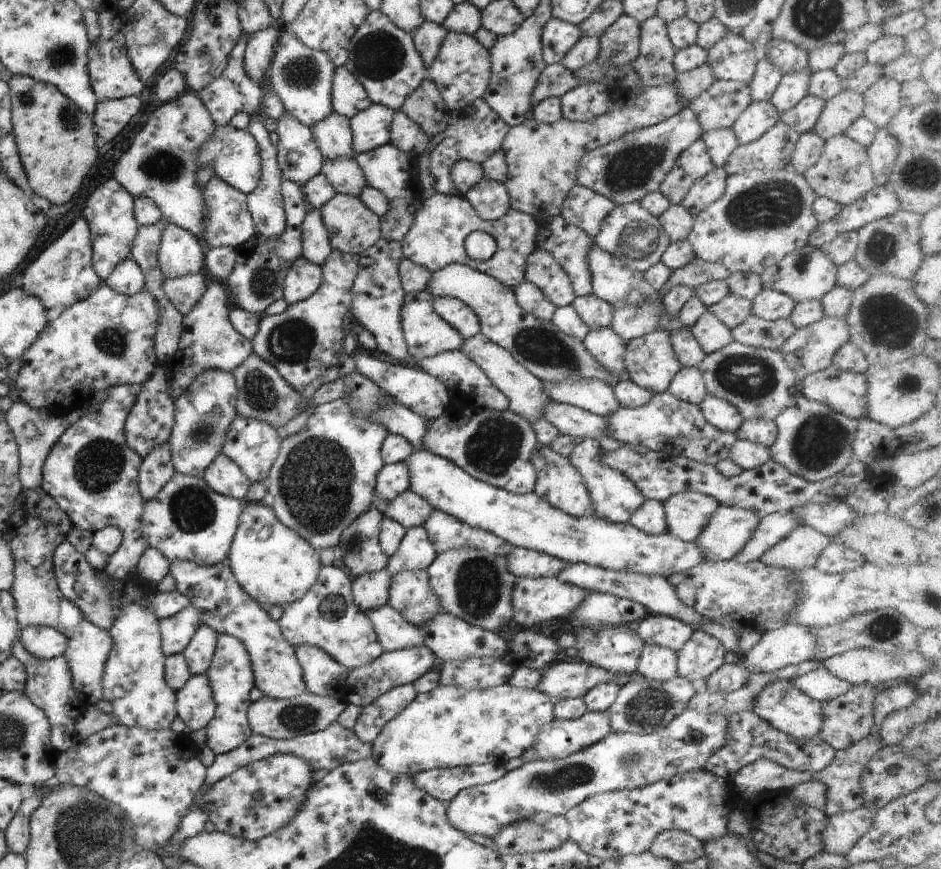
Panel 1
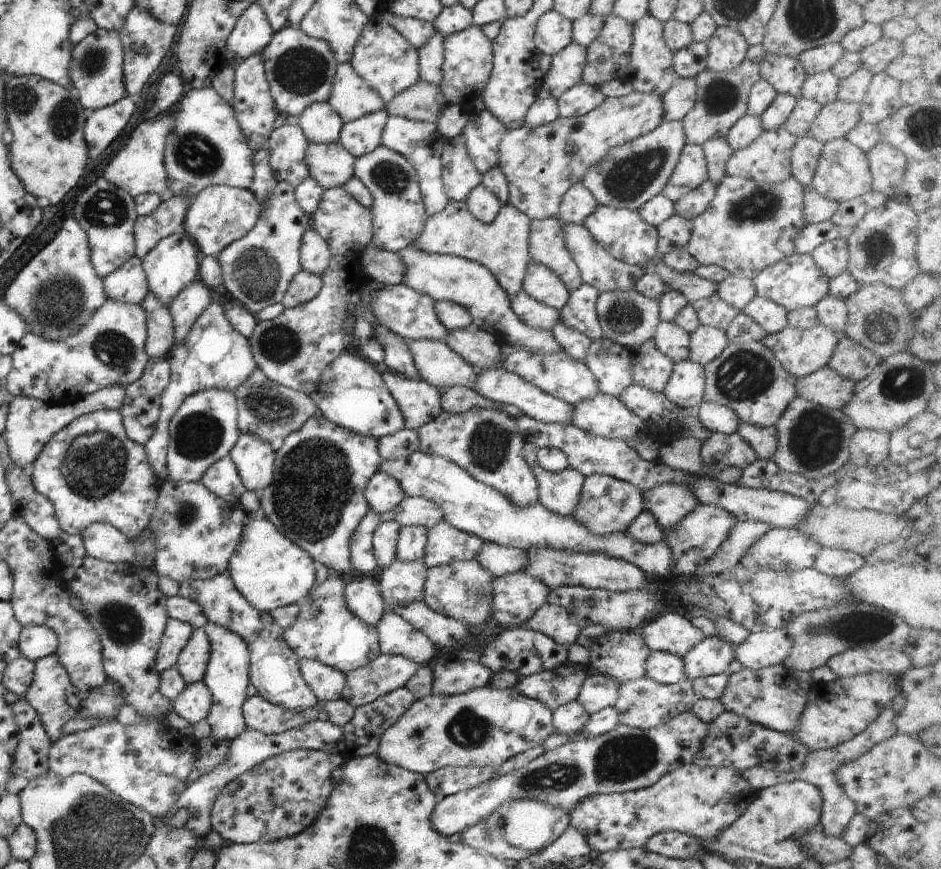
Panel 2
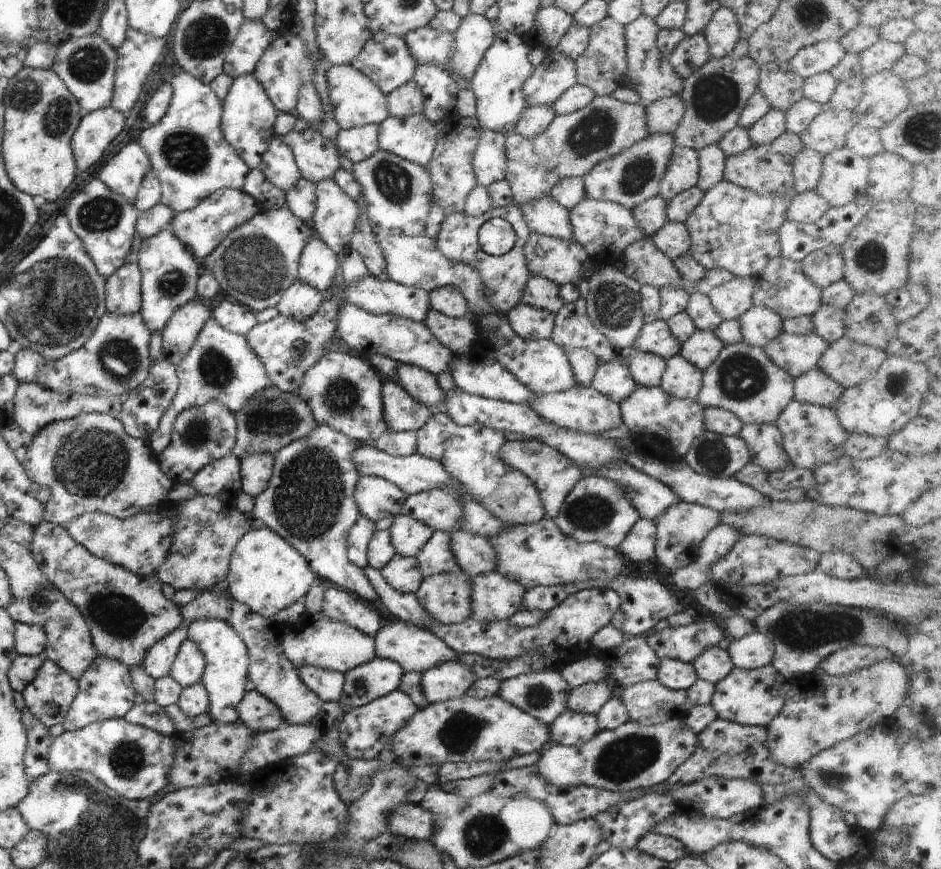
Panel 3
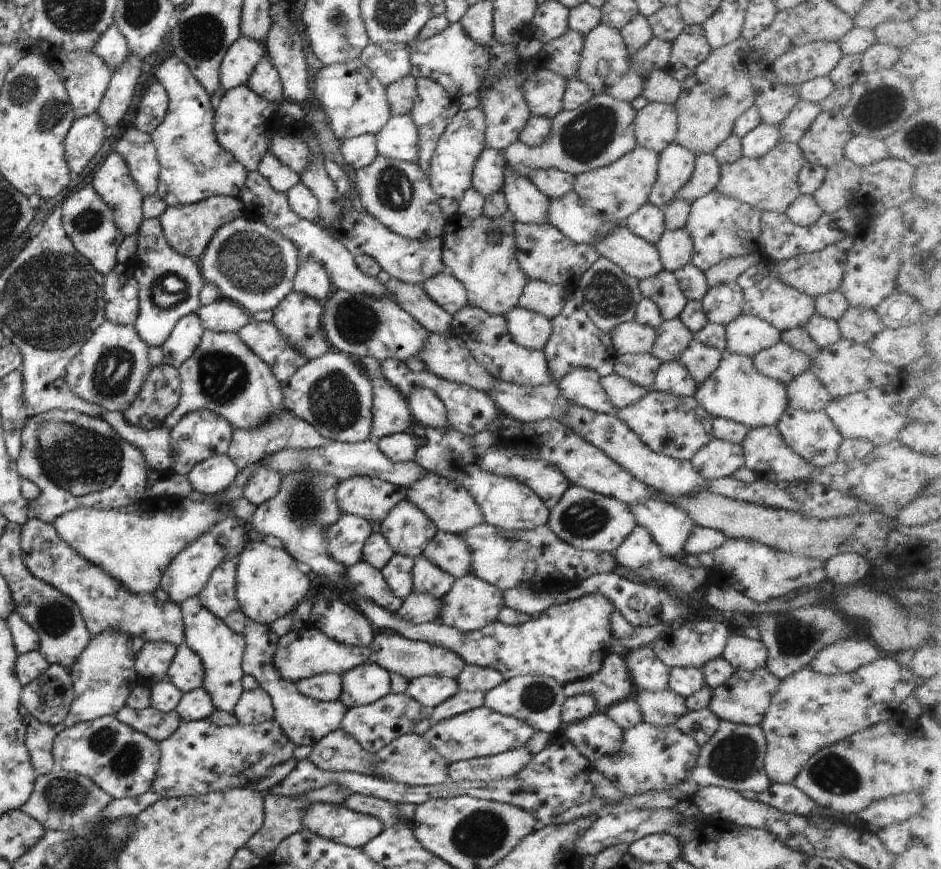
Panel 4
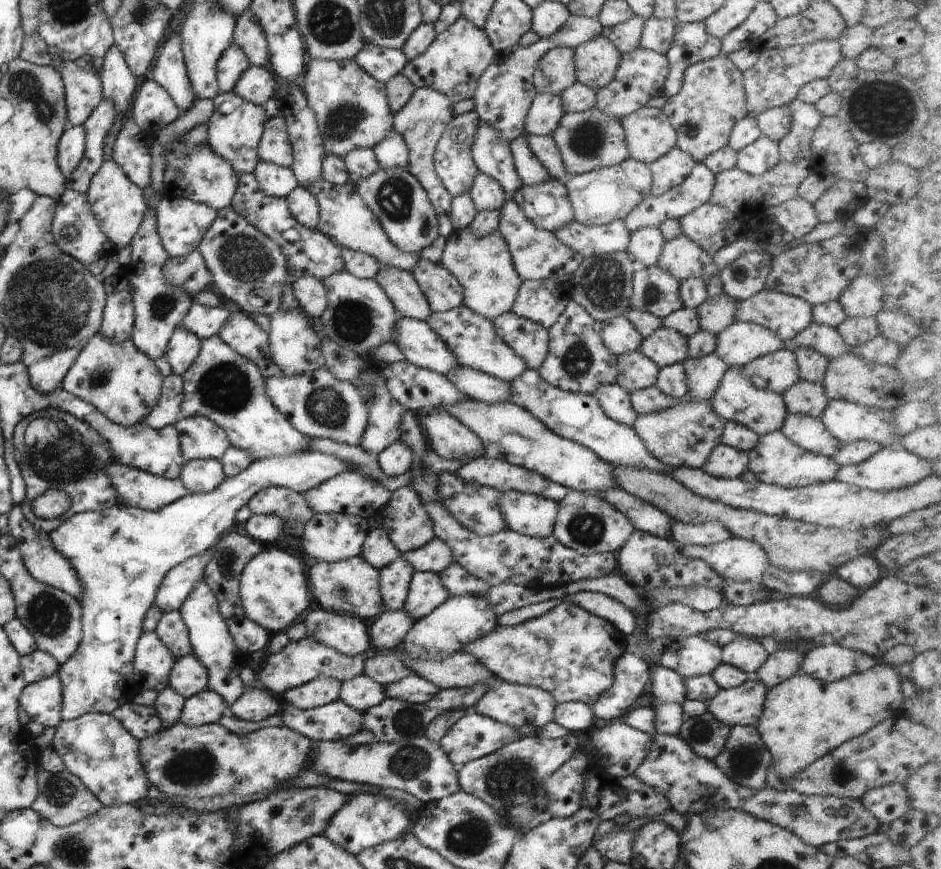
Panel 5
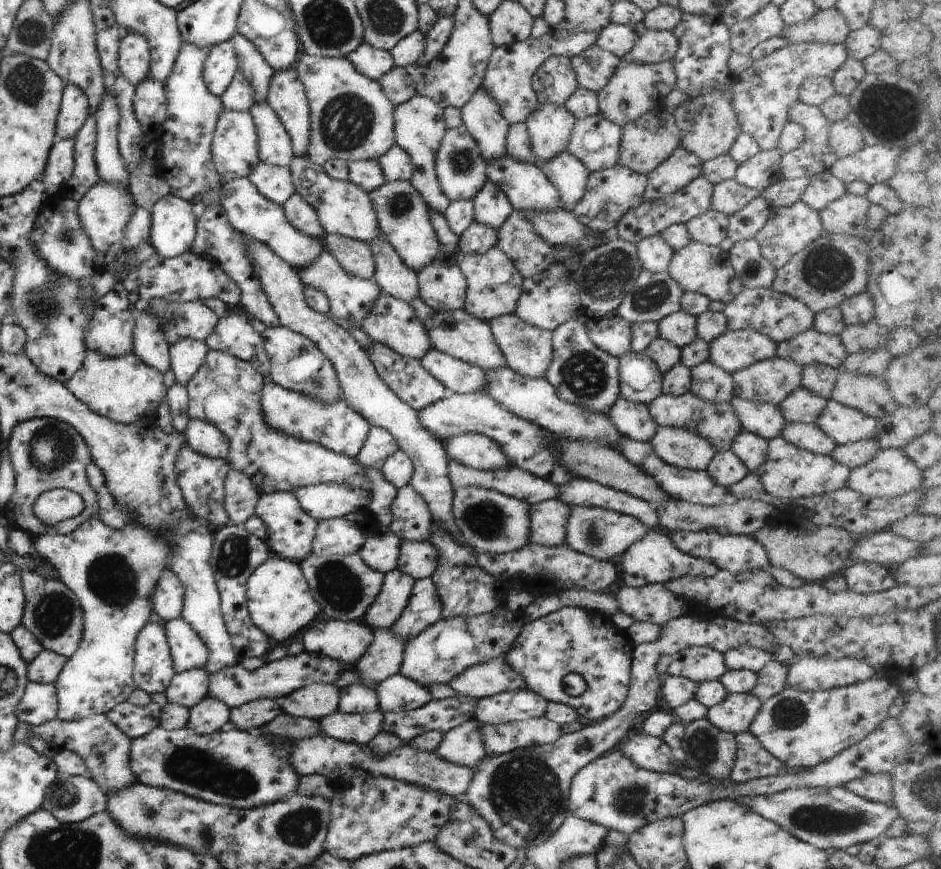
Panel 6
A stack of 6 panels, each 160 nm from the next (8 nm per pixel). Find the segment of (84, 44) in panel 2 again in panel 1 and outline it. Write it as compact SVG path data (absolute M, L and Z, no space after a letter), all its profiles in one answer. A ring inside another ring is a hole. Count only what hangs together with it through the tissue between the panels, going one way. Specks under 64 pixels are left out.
M111 10L99 11L96 14L100 26L100 35L90 42L86 52L86 69L90 89L99 101L120 99L130 96L141 96L142 80L133 72L126 55L124 36L121 32L122 22L119 12Z

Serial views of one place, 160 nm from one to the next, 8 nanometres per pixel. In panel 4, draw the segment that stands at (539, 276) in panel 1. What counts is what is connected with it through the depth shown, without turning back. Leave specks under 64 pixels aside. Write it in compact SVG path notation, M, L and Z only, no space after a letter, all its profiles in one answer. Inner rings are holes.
M527 279L516 306L551 320L561 312L567 296L568 293L562 286Z

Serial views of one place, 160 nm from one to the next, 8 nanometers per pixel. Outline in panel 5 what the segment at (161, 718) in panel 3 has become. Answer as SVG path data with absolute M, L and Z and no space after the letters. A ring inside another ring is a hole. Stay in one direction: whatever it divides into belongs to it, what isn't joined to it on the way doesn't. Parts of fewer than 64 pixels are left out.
M127 702L112 710L110 715L137 740L147 738L165 728L157 718L154 705L136 705L133 702Z

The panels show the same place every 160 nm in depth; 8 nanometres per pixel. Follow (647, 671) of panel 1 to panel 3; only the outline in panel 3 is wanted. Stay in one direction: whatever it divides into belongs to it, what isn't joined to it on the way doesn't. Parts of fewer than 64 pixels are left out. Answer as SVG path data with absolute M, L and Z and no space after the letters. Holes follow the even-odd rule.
M661 659L657 665L655 679L669 690L686 691L697 680L697 676L691 663Z

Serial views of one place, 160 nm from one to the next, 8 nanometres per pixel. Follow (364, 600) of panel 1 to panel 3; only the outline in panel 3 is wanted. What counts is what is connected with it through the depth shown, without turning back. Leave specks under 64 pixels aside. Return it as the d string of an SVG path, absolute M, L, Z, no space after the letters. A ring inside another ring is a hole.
M333 584L331 588L324 590L321 612L328 619L345 623L371 638L382 627L384 621L364 600L342 588L334 588Z

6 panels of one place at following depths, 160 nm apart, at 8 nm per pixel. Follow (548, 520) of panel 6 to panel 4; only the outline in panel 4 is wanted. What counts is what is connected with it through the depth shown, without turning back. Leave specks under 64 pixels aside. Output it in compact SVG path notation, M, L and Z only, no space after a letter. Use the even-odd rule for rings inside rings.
M416 424L412 437L415 443L413 461L425 471L438 474L466 488L488 525L508 531L530 531L548 521L550 510L530 488L519 481L482 469L480 457L471 453L472 436L464 436L451 427L440 431Z

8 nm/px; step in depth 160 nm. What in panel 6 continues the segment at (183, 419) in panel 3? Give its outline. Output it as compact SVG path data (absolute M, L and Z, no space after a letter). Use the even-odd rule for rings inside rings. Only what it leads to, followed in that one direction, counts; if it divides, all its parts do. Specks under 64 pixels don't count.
M188 418L183 430L184 443L191 452L211 459L226 460L228 441L213 424Z

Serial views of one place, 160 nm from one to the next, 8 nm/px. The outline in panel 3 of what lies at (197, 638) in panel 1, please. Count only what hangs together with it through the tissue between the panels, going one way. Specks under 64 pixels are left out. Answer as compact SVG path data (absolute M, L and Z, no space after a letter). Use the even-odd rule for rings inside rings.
M186 638L179 645L168 675L181 688L185 688L200 682L204 664L205 661L199 649Z

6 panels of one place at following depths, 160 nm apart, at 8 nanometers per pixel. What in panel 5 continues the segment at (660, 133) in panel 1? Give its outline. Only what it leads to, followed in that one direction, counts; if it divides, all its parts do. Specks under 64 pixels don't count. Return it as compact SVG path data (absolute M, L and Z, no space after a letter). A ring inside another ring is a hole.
M627 158L610 167L571 175L564 187L568 192L574 220L585 226L593 226L622 221L632 208L651 195L650 184L648 165Z

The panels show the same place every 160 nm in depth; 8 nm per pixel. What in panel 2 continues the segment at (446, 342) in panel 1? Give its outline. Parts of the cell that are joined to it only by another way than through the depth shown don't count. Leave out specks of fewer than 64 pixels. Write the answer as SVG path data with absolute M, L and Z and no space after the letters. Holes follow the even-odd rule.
M403 283L383 285L372 294L370 311L378 325L397 333L399 337L411 340L427 339L444 342L447 330L437 320L433 303L434 300L431 297L415 292Z

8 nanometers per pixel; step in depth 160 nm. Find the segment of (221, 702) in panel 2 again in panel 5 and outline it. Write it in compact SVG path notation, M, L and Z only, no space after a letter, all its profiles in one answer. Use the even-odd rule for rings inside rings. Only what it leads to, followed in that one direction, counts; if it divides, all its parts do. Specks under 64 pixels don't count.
M202 580L195 583L183 604L178 608L182 621L188 632L188 641L194 657L207 671L207 690L216 692L227 708L235 702L243 690L243 684L237 672L245 664L246 654L242 653L232 641L218 611L217 601L211 589Z

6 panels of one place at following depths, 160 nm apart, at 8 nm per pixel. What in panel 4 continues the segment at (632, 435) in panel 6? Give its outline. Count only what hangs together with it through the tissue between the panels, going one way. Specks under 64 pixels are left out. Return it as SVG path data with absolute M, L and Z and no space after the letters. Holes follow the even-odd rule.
M575 367L562 379L555 381L559 392L571 403L581 405L589 410L613 415L616 410L609 402L600 383L600 376L592 370Z

